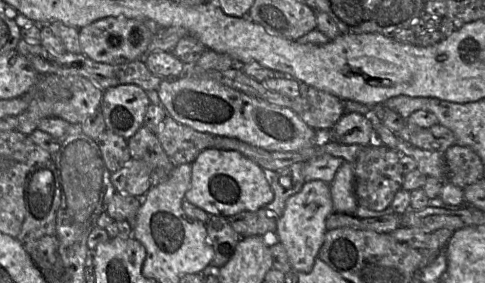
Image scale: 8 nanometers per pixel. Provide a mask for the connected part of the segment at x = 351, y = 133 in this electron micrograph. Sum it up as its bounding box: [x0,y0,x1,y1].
[328,113,377,146]

